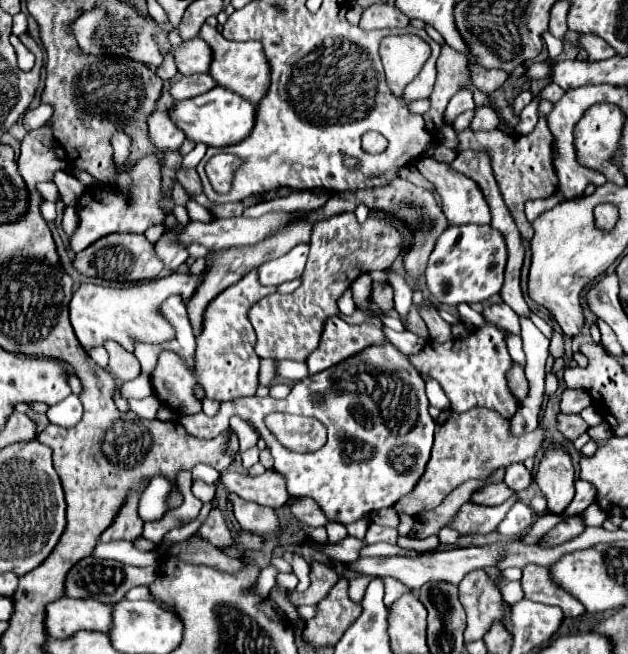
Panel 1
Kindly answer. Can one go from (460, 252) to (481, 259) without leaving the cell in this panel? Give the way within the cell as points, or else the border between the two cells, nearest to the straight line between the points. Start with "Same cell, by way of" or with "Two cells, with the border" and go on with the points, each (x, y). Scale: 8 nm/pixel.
Same cell, by way of (481, 261)

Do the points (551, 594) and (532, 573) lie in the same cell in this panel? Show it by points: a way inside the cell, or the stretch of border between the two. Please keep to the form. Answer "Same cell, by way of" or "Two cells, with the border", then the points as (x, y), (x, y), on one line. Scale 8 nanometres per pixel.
Same cell, by way of (542, 581)

